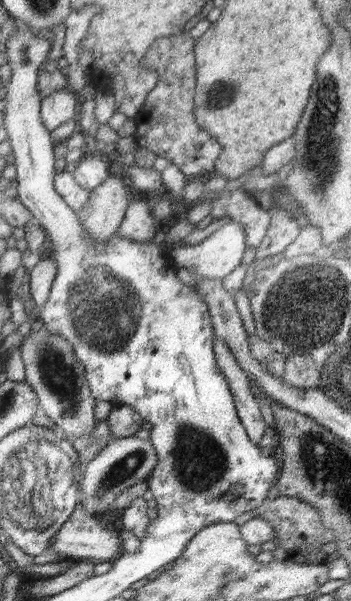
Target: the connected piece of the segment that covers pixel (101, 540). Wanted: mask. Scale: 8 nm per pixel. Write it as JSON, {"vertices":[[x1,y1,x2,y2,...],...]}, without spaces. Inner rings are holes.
{"vertices":[[80,480,78,490,78,503,67,522,63,524,61,530,57,532,55,537,51,539,51,550,64,558,72,558,73,560,91,559,92,561,115,562,124,552,122,547,122,538,119,532,109,530,99,520,98,516,88,513,88,510,81,502,81,494,83,494,82,483]]}

